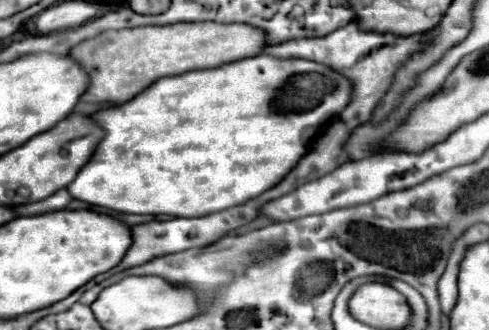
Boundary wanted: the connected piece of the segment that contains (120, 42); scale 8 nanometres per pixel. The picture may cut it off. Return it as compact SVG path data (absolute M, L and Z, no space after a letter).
M175 23L161 27L135 27L105 31L79 43L71 57L77 59L91 77L83 101L125 103L163 77L187 73L191 69L211 69L231 61L261 55L267 47L267 33L247 23Z

